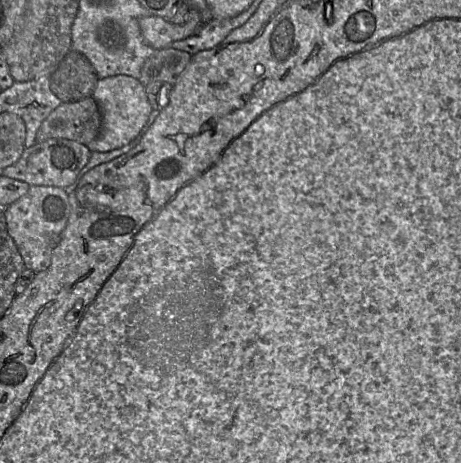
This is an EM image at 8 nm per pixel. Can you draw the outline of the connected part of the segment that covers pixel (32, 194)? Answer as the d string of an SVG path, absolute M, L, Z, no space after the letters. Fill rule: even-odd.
M41 185L30 186L25 195L4 209L8 233L13 238L26 269L36 273L48 268L70 212L69 197L63 188Z

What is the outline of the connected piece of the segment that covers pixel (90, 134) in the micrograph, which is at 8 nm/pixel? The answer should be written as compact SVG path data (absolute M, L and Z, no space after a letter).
M93 97L75 103L63 103L44 120L37 142L67 139L82 144L95 140L102 130L102 113Z

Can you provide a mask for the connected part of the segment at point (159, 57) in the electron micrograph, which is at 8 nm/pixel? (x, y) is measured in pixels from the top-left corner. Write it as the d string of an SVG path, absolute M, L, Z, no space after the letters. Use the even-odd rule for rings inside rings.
M173 48L156 50L144 62L139 81L144 85L166 82L173 85L185 70L192 55Z

